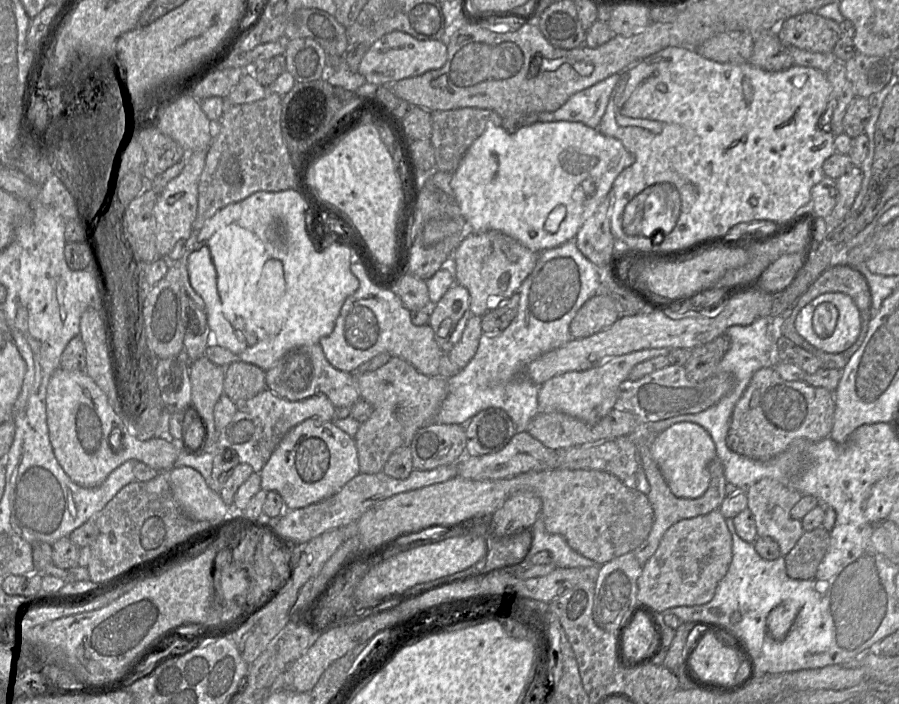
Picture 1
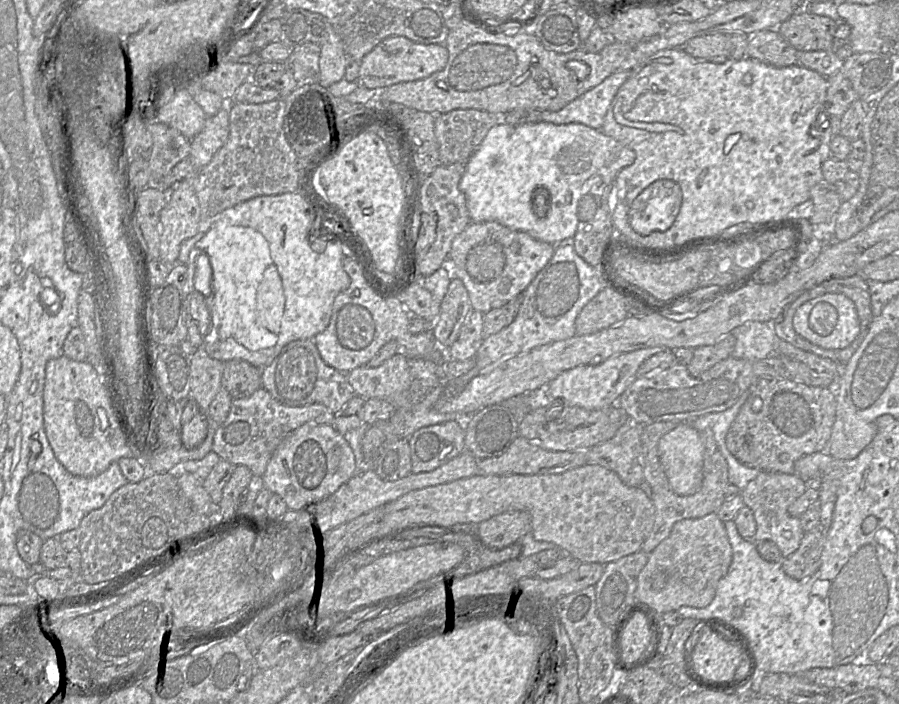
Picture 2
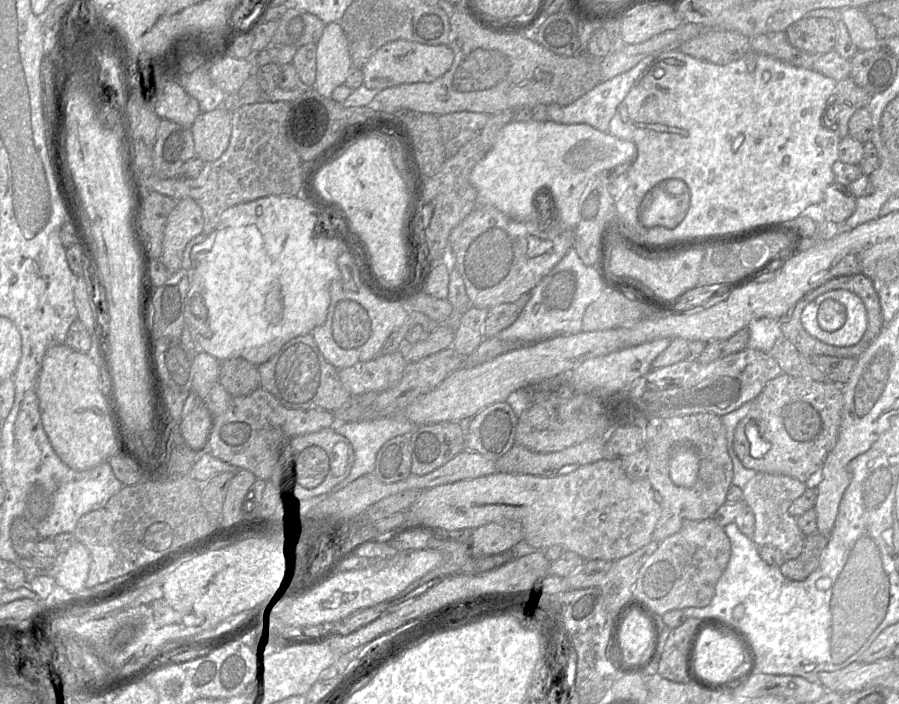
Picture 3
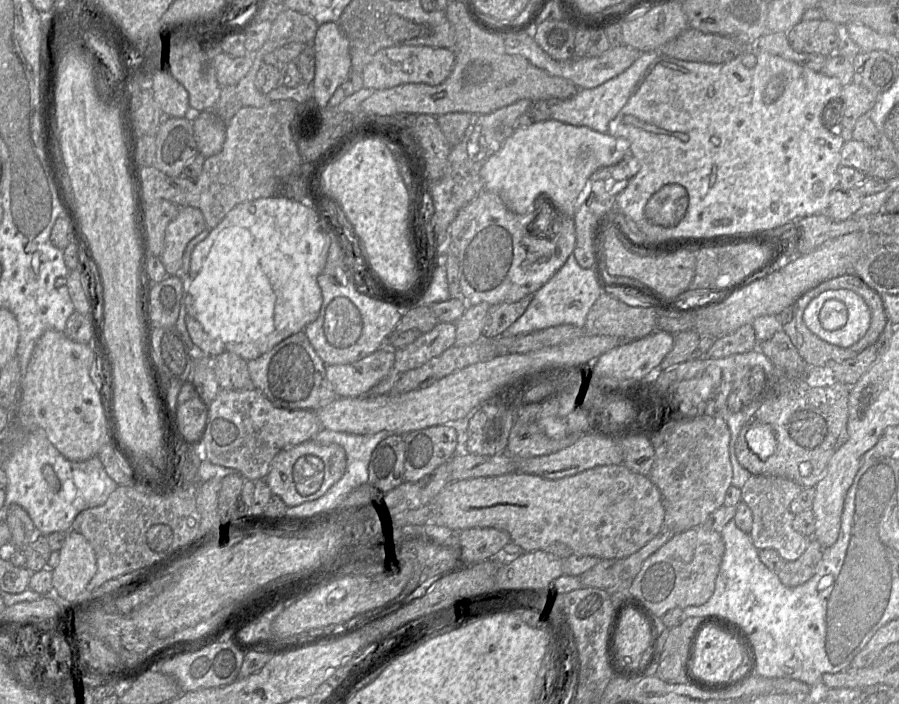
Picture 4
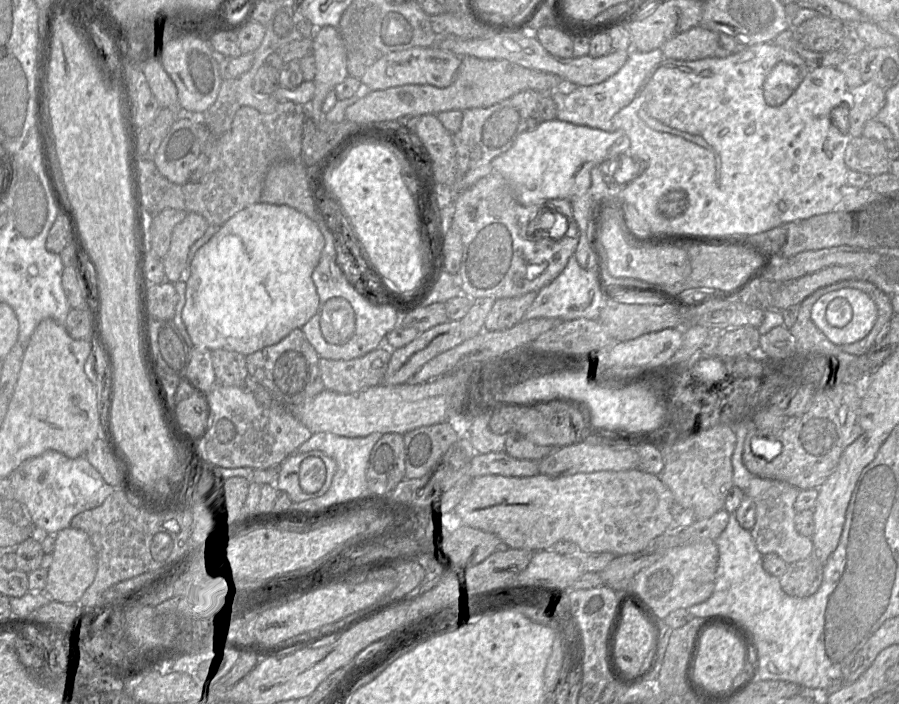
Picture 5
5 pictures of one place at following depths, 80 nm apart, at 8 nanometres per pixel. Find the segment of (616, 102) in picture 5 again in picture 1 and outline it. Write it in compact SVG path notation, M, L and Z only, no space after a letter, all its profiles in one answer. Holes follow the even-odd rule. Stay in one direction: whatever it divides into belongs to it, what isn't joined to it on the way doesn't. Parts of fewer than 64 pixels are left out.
M613 74L574 94L556 111L539 113L539 122L580 122L597 129L619 79L620 74Z

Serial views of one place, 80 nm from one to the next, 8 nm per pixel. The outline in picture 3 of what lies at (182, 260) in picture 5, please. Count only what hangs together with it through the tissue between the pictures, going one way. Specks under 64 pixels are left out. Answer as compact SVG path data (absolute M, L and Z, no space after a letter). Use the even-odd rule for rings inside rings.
M191 198L177 201L168 217L163 235L162 255L158 259L170 274L182 268L182 255L190 240L203 233L203 214Z

